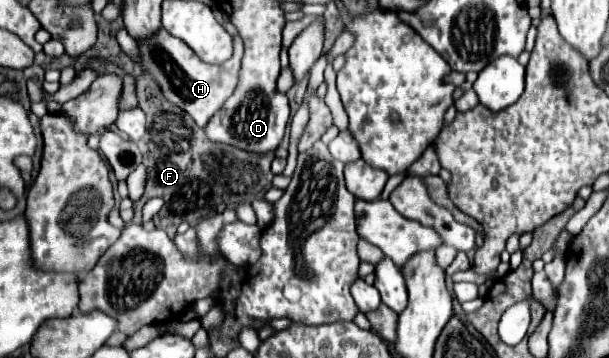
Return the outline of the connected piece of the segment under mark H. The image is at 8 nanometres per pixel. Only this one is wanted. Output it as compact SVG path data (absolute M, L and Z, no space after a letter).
M160 29L154 37L138 41L140 53L142 53L142 69L150 71L154 81L160 85L164 97L178 105L180 109L188 111L190 117L196 121L198 127L206 127L208 119L222 107L222 103L234 93L238 83L238 71L242 61L242 39L240 35L234 35L234 53L228 61L222 65L206 65L198 59L198 55L174 35Z

